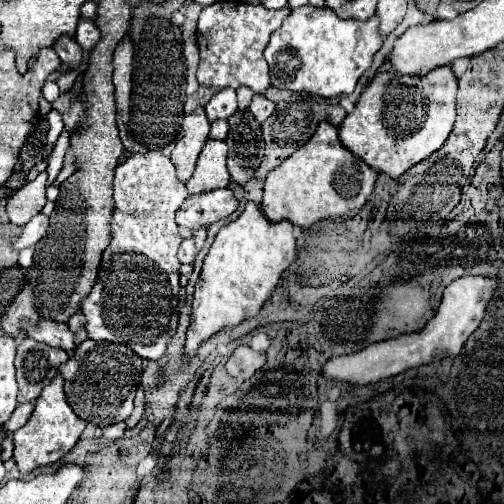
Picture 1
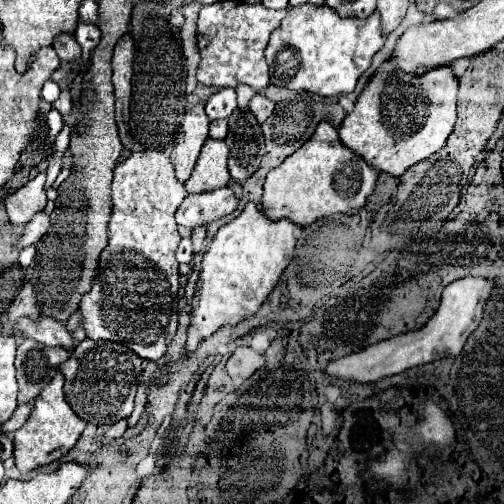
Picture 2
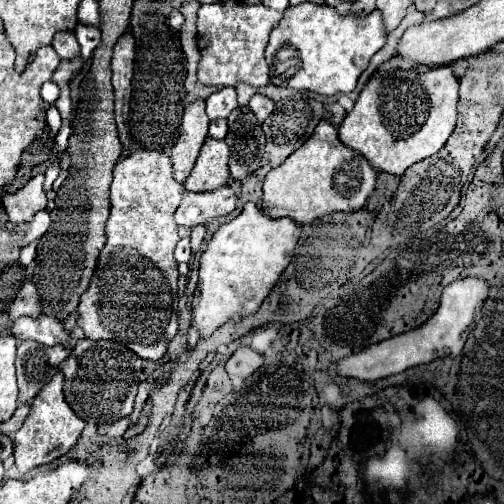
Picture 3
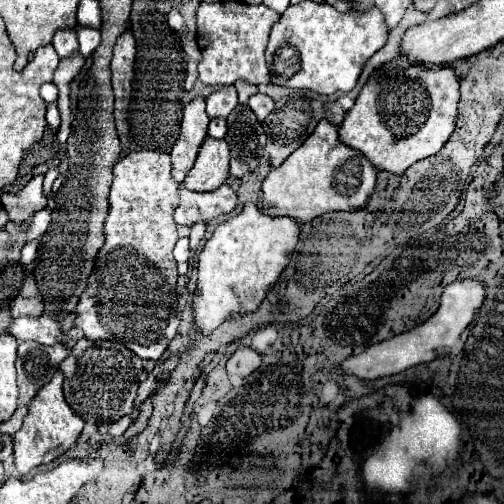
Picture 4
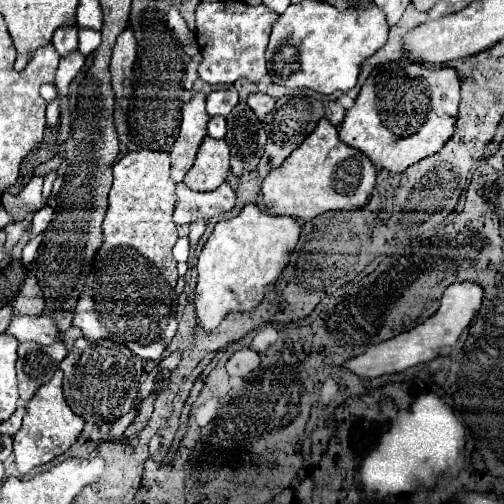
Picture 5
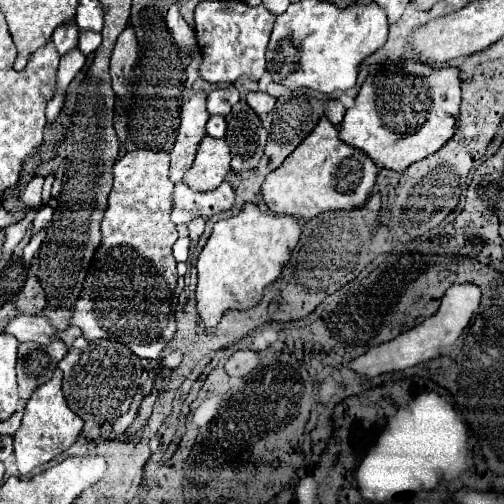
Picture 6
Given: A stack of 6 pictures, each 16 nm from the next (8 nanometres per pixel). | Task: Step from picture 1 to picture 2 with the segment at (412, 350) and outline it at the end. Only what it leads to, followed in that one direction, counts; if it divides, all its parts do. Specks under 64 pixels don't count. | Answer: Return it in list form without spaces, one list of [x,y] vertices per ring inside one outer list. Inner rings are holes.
[[[464,276],[460,280],[454,280],[452,284],[448,284],[444,288],[440,308],[436,310],[436,314],[428,320],[428,324],[424,328],[394,336],[394,338],[378,342],[378,344],[370,344],[368,348],[364,348],[356,354],[334,358],[328,362],[324,372],[332,378],[368,384],[368,382],[378,382],[382,378],[400,374],[400,372],[420,366],[420,364],[428,364],[428,362],[434,362],[434,360],[440,360],[446,356],[458,356],[466,338],[478,328],[492,288],[494,288],[492,280],[478,278],[478,276]]]

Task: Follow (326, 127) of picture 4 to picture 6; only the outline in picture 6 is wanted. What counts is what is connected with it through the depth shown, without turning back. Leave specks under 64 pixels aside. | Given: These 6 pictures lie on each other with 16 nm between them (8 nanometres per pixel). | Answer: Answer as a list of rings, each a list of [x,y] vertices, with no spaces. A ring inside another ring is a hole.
[[[320,118],[320,124],[316,124],[308,140],[304,140],[280,168],[266,176],[262,196],[272,214],[312,220],[328,210],[354,210],[364,206],[376,184],[376,174],[378,166],[360,150],[344,144],[328,118]]]

